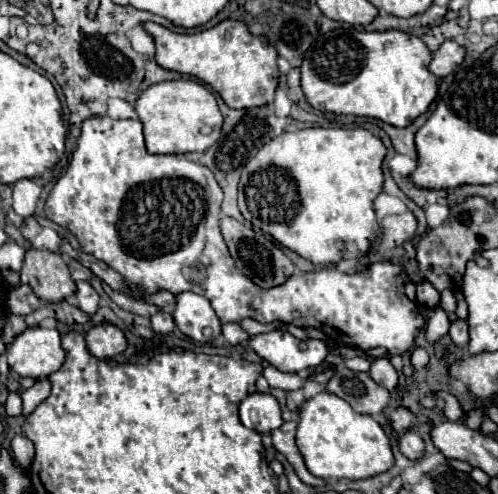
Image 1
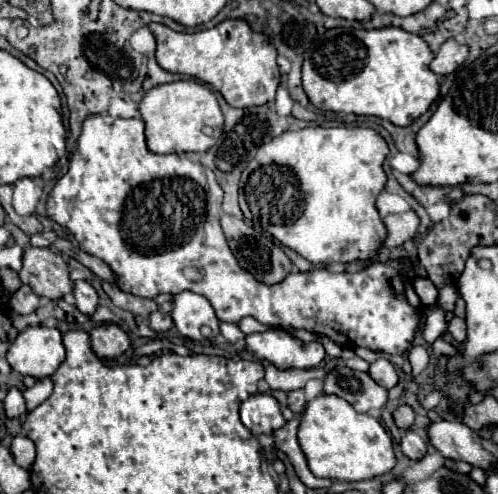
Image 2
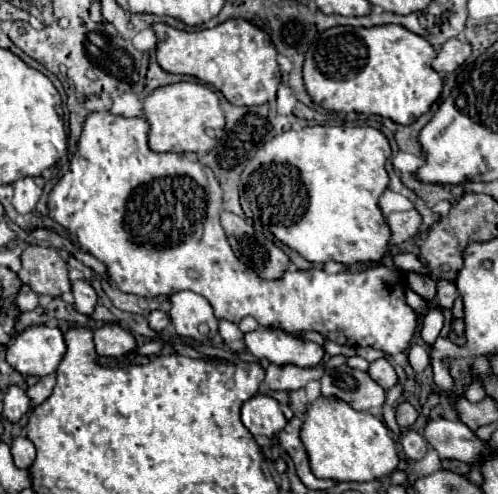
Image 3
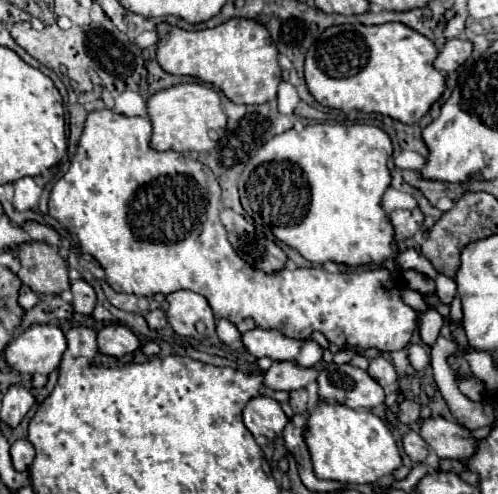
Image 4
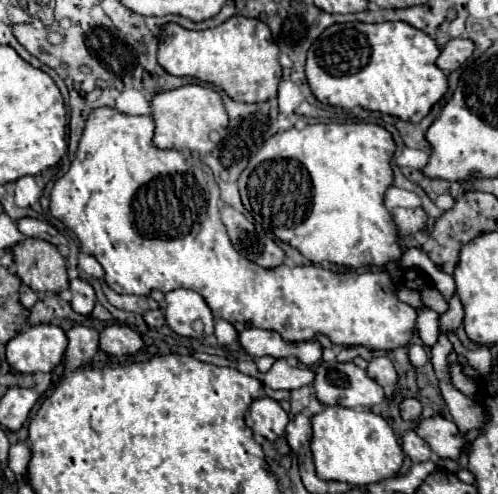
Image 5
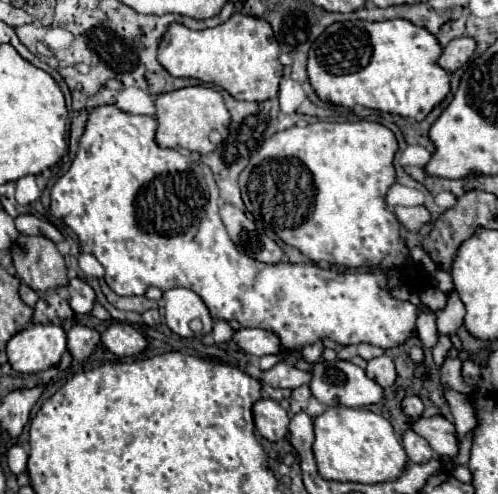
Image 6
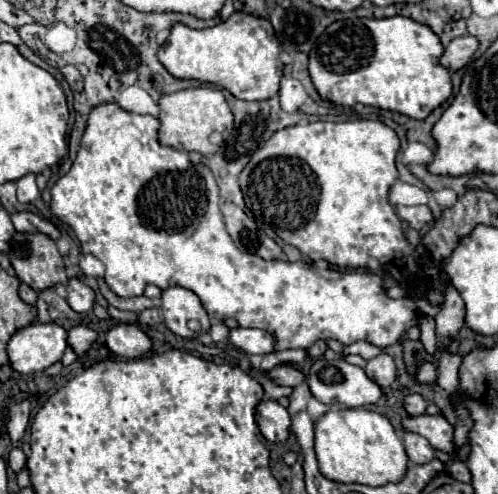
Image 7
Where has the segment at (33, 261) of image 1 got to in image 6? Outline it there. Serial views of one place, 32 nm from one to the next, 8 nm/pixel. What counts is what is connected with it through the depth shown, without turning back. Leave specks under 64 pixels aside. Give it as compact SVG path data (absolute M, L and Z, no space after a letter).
M22 234L10 252L18 278L34 292L48 292L68 284L64 258L48 238Z

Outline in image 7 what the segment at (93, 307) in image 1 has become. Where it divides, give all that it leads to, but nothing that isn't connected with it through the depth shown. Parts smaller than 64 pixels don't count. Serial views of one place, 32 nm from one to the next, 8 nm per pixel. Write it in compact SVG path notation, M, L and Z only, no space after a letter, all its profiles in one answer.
M72 278L72 280L68 280L66 290L68 290L68 304L74 312L84 314L84 312L92 310L94 290L88 284L84 284L80 278Z

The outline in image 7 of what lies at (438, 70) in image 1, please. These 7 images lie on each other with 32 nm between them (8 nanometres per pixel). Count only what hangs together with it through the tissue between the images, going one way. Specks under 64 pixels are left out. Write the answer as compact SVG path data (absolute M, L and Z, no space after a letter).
M460 36L460 38L456 38L456 40L452 40L448 46L446 46L446 50L444 50L444 54L440 56L440 64L444 66L444 68L452 68L452 70L460 70L470 58L472 58L472 54L476 52L476 48L478 48L478 40L474 38L474 36Z

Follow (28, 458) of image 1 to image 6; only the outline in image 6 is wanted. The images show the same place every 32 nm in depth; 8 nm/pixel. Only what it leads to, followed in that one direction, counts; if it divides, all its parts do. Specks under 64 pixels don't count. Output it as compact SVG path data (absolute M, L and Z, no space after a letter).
M14 444L8 450L8 468L18 476L26 472L26 462L28 462L28 452L20 444Z

